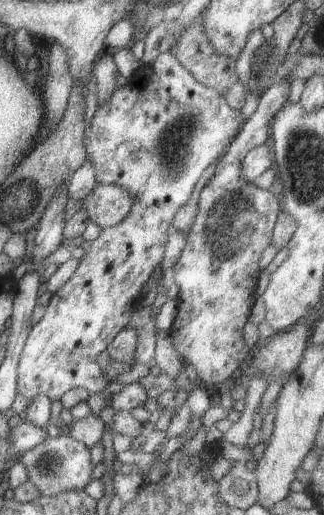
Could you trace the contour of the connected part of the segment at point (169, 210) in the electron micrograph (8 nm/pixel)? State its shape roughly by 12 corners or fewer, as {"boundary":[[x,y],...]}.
{"boundary":[[159,53],[96,107],[96,184],[133,205],[51,295],[16,392],[107,381],[174,214],[246,121]]}

